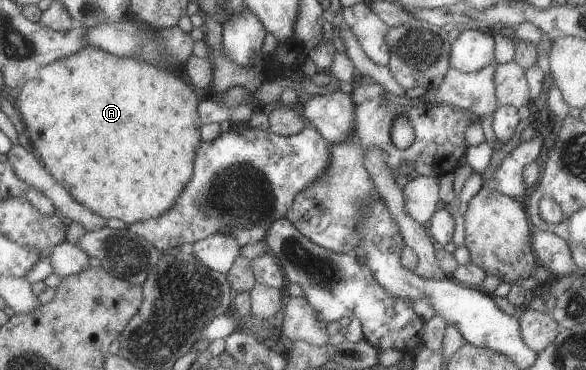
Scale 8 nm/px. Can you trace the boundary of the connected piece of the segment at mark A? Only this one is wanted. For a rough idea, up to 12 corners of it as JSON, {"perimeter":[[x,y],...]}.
{"perimeter":[[88,45],[17,105],[36,155],[125,226],[190,180],[199,94]]}

